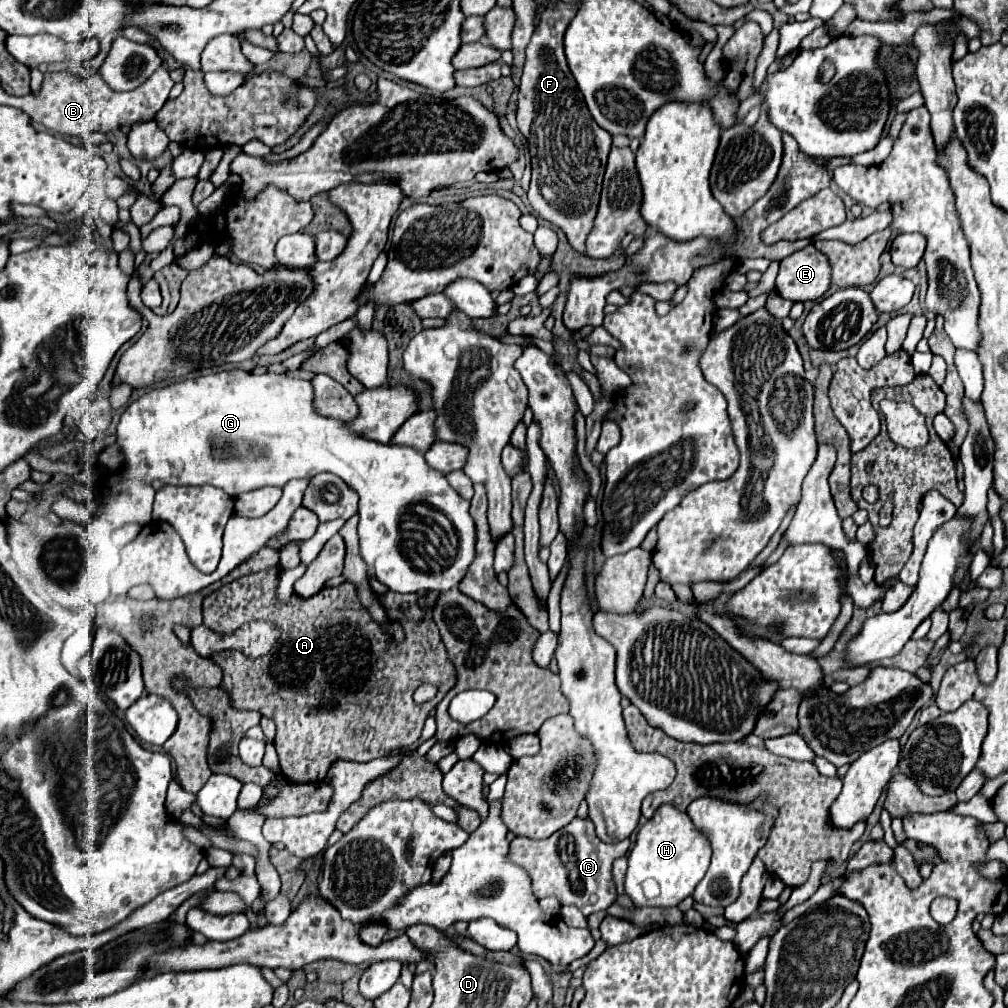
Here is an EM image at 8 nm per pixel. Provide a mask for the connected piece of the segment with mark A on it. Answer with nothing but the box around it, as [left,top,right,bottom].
[204,568,456,782]

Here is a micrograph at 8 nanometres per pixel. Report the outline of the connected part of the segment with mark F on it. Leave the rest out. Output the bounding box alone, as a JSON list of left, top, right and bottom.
[518,2,612,252]

